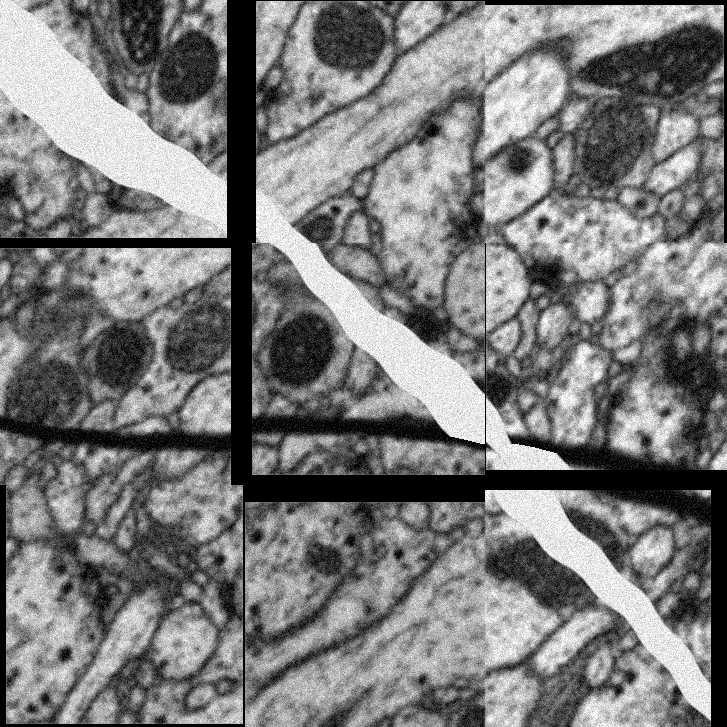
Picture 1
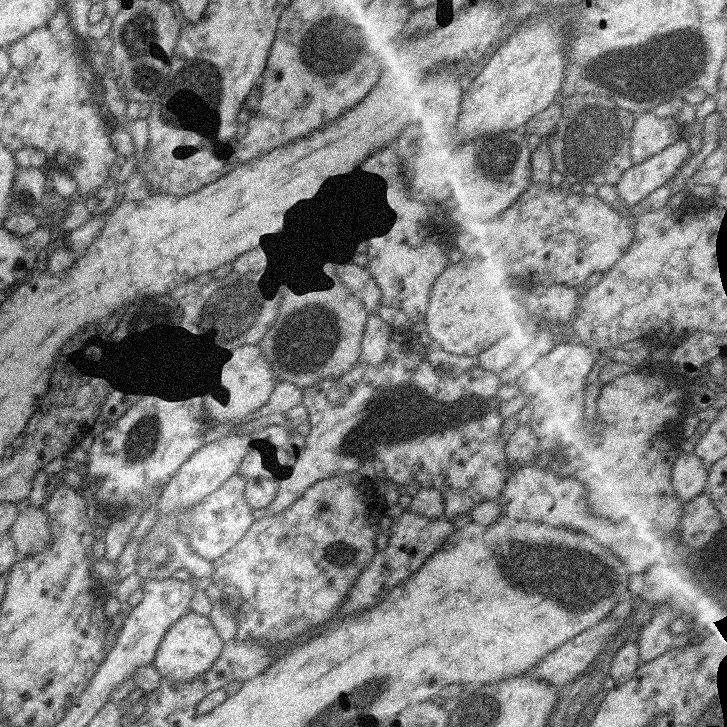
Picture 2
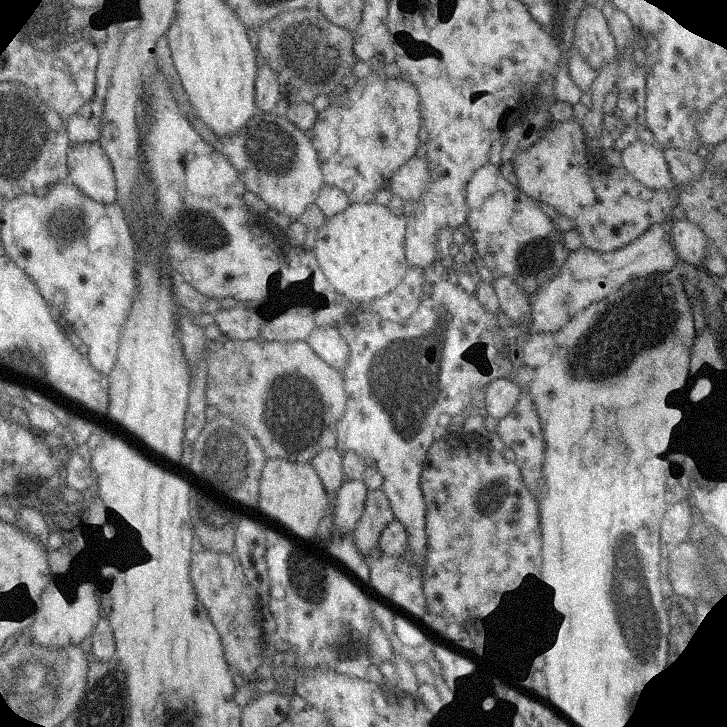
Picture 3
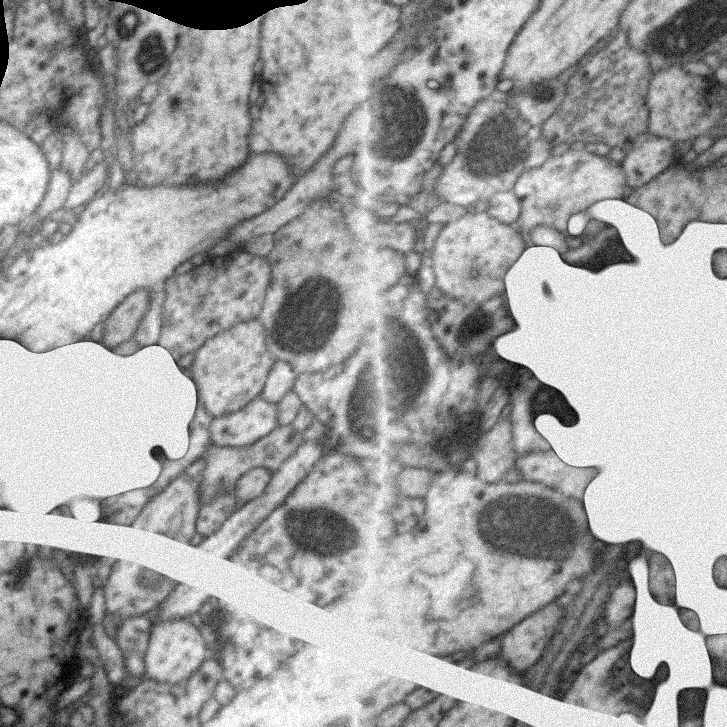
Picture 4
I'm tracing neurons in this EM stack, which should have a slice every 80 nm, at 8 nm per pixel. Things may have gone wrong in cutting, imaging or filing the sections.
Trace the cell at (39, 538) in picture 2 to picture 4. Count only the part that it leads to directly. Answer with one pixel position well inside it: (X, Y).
(8, 552)

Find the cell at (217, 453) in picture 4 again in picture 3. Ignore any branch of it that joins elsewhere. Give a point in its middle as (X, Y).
(378, 515)

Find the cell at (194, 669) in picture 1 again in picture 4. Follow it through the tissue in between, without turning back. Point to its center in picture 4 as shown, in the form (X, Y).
(175, 650)

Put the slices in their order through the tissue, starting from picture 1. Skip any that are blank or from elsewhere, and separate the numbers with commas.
1, 2, 3, 4

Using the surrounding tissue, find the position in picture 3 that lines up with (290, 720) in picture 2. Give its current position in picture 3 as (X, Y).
(604, 632)

